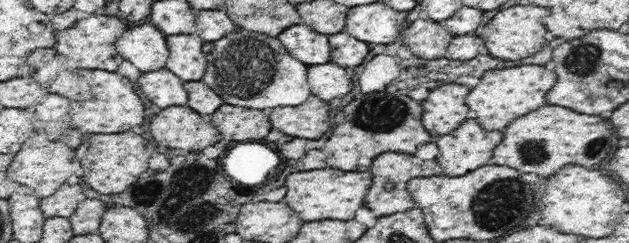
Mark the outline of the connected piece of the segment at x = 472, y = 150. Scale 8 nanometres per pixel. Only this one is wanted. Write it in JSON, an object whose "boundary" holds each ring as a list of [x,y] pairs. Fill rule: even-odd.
{"boundary":[[[467,119],[450,135],[436,137],[442,157],[435,160],[442,166],[444,175],[462,177],[485,166],[502,139],[500,131],[486,131],[474,119]]]}

